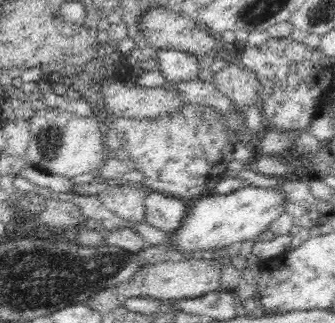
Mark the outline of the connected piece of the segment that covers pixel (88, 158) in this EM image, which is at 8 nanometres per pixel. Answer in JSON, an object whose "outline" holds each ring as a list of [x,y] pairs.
{"outline":[[[42,102],[38,103],[35,112],[29,126],[31,140],[25,154],[28,164],[68,178],[105,166],[104,159],[108,158],[108,150],[100,130],[100,117],[80,117]]]}

